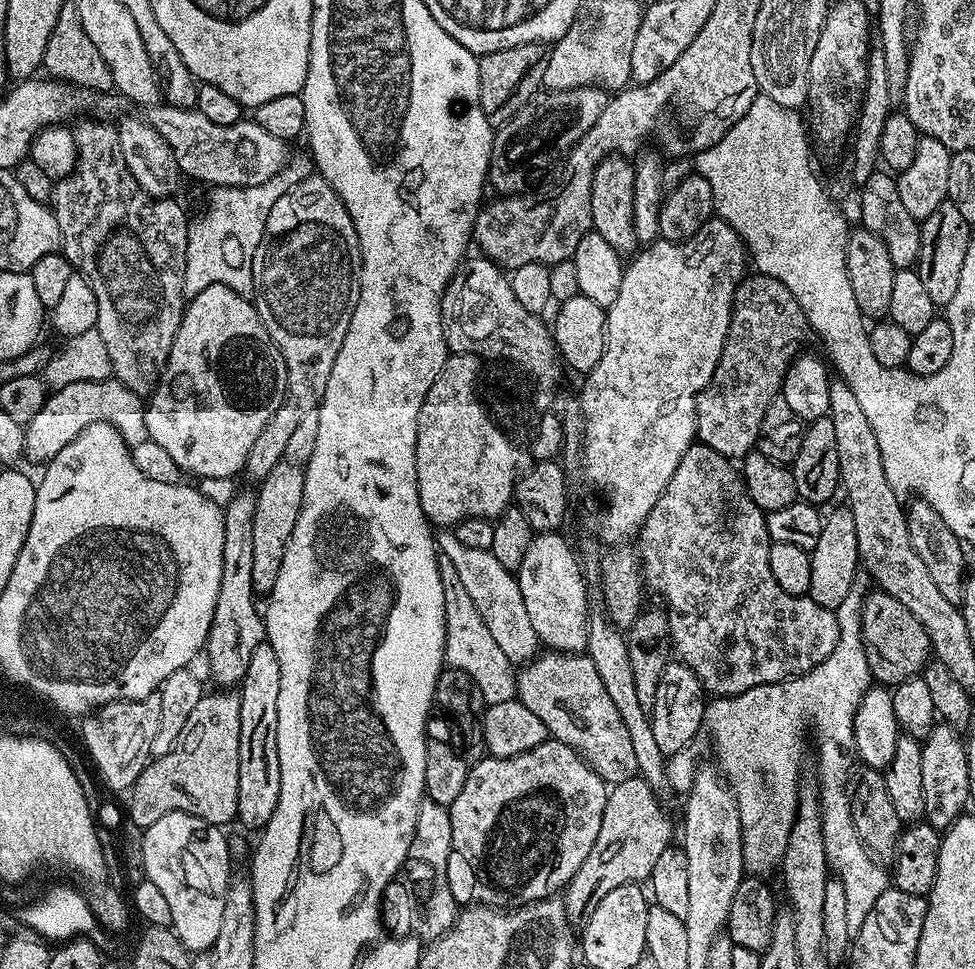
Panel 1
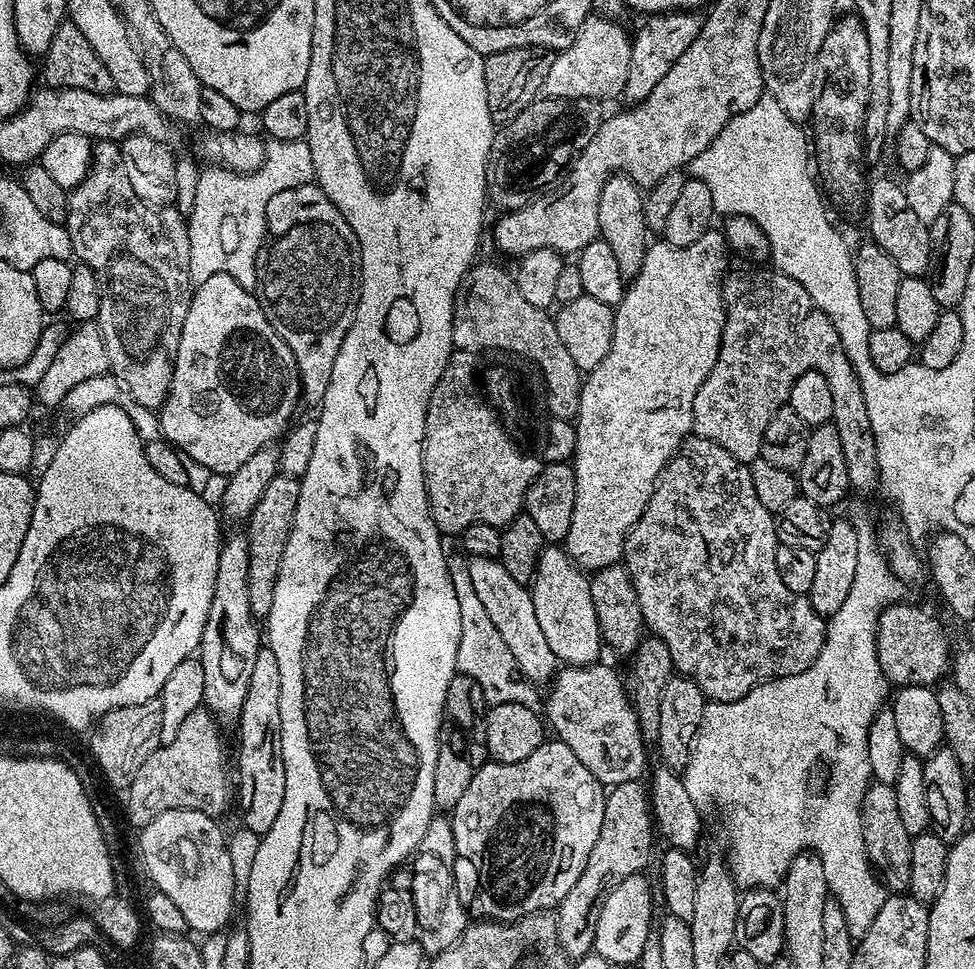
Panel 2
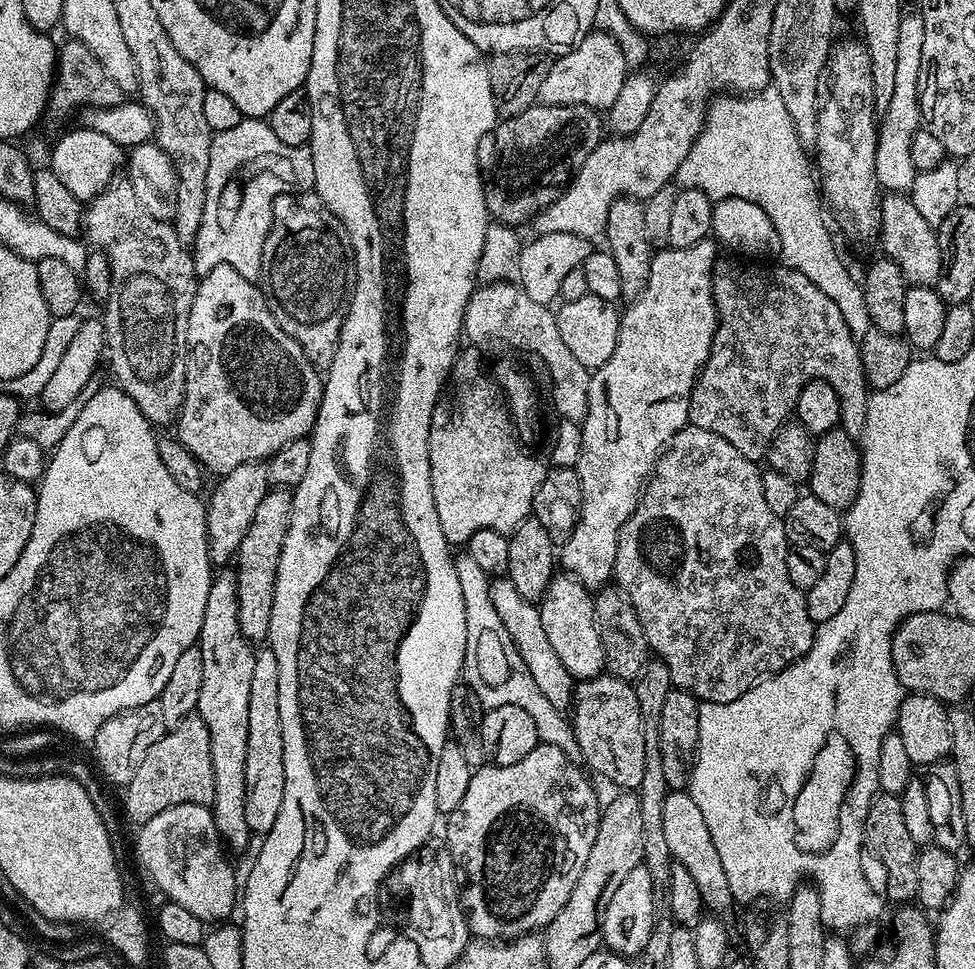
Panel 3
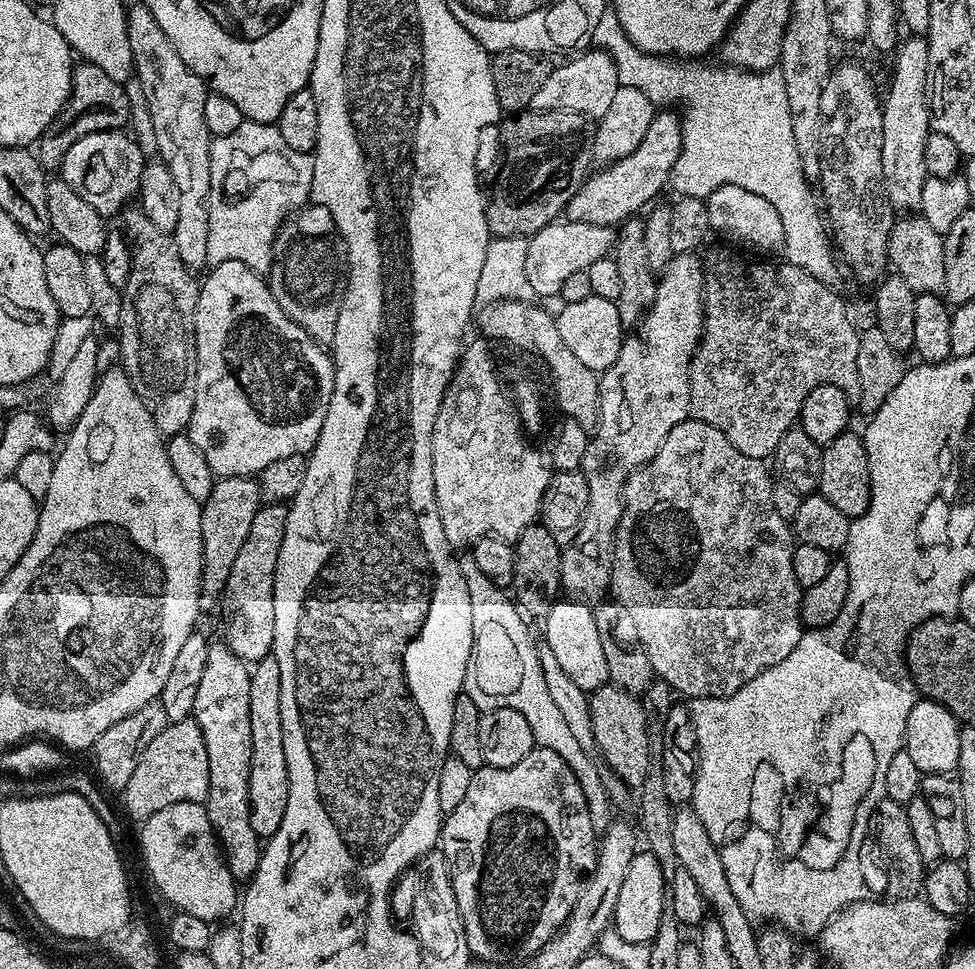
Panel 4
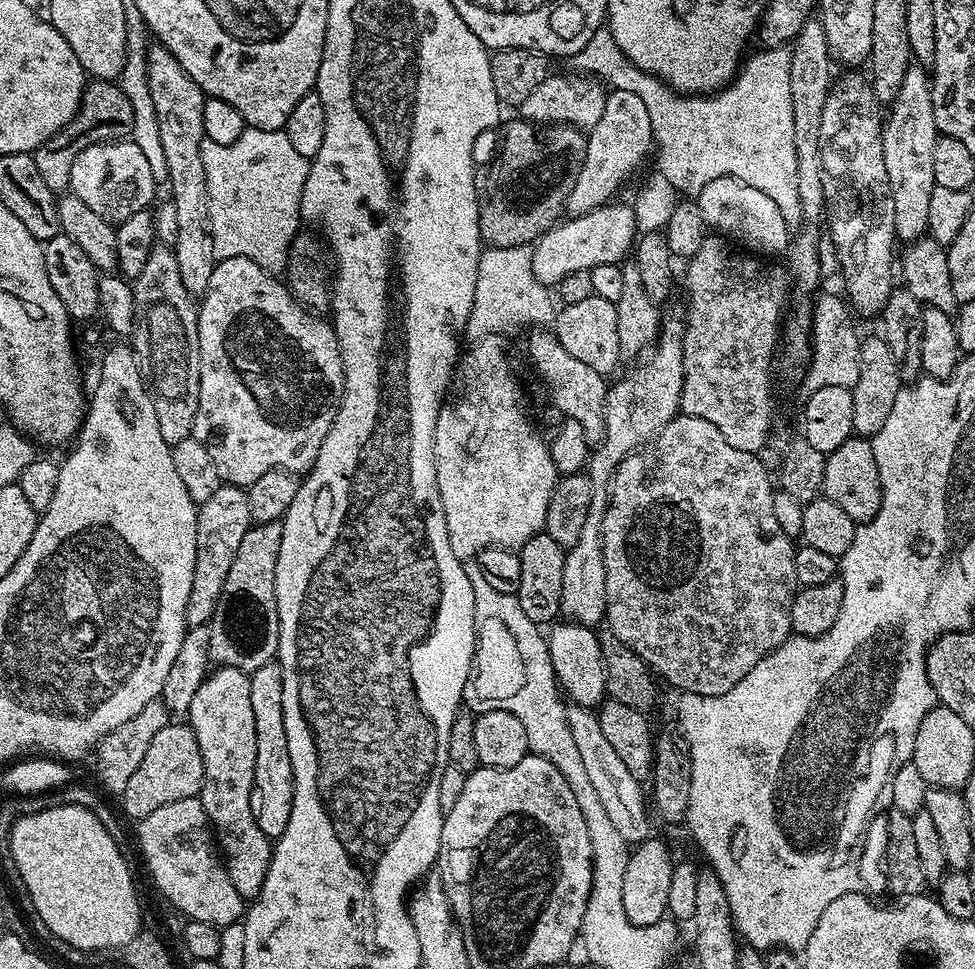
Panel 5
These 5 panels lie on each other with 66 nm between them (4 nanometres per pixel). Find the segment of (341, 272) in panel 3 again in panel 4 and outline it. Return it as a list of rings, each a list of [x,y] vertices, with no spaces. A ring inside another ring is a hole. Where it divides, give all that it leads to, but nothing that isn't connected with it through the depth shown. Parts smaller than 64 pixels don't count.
[[[309,203],[281,224],[280,233],[276,235],[272,247],[272,268],[266,273],[266,279],[275,307],[277,304],[287,319],[298,322],[306,334],[318,341],[332,341],[334,330],[338,330],[338,314],[344,301],[344,292],[348,289],[348,248],[326,206]]]

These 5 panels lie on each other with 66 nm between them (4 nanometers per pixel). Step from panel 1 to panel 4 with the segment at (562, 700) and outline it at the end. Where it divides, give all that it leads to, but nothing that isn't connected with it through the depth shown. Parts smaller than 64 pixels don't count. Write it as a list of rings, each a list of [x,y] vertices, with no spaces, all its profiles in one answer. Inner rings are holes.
[[[609,682],[588,698],[590,722],[594,726],[595,751],[609,764],[611,775],[617,776],[629,789],[639,790],[646,779],[654,745],[648,741],[644,705],[637,697]]]

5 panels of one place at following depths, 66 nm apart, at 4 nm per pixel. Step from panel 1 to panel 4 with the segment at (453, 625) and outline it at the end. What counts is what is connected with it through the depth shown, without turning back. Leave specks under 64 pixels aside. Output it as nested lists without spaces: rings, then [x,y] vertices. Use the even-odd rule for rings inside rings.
[[[471,554],[461,555],[458,563],[462,578],[466,578],[466,590],[470,590],[474,626],[472,653],[464,675],[463,695],[469,696],[481,713],[493,712],[499,708],[518,710],[518,714],[522,714],[522,718],[530,722],[530,734],[534,734],[537,745],[554,750],[554,754],[558,754],[558,758],[562,758],[566,766],[570,766],[574,778],[582,786],[590,822],[596,830],[604,830],[614,820],[614,805],[604,789],[601,772],[596,770],[591,760],[593,757],[582,750],[582,746],[578,746],[574,733],[562,718],[557,704],[550,699],[546,678],[542,678],[540,649],[537,641],[532,641],[532,632],[527,624],[529,621],[505,589],[494,586],[490,578],[482,575],[482,570],[478,570]]]

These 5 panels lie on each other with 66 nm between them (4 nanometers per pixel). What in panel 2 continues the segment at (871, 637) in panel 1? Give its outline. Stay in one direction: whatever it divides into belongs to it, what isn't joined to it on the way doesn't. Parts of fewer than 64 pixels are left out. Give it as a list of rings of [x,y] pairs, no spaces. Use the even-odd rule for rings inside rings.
[[[904,603],[892,604],[876,620],[876,653],[882,674],[889,685],[900,688],[911,684],[939,685],[950,672],[948,636],[926,609]]]

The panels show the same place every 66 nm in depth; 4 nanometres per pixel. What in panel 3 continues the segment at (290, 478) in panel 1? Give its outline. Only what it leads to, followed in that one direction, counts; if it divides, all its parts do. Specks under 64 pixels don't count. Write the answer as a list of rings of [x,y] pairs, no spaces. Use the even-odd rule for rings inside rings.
[[[273,487],[254,510],[254,518],[234,557],[238,582],[238,626],[250,642],[267,641],[270,630],[270,614],[274,606],[274,586],[278,578],[278,558],[282,558],[282,542],[286,542],[286,530],[290,530],[292,492],[287,487]]]

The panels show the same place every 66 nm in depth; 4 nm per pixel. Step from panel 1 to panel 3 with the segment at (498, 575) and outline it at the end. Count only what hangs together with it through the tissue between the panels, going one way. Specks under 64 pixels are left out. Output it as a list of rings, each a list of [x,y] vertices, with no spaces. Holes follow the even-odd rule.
[[[506,578],[493,579],[488,589],[490,602],[494,610],[498,610],[498,618],[502,618],[502,626],[510,630],[510,638],[514,638],[514,644],[518,646],[518,652],[522,654],[522,660],[526,662],[526,668],[530,670],[530,676],[534,678],[538,690],[542,690],[546,702],[561,710],[571,709],[574,677],[570,674],[570,670],[566,670],[566,666],[562,666],[562,658],[558,658],[550,637],[546,635],[546,626],[542,626],[539,607],[533,601],[522,598],[522,594],[518,594],[518,590],[514,587],[514,582]]]

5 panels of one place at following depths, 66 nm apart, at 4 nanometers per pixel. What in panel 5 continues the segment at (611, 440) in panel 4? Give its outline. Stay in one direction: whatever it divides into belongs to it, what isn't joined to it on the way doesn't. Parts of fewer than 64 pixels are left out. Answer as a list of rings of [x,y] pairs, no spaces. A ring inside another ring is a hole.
[[[665,319],[660,330],[660,338],[651,349],[650,355],[632,366],[637,366],[637,368],[630,369],[617,384],[613,383],[608,389],[608,401],[604,407],[606,418],[604,439],[591,449],[586,465],[587,476],[592,480],[593,498],[589,504],[582,532],[572,548],[565,551],[562,566],[561,613],[571,623],[581,624],[583,628],[595,629],[596,624],[603,625],[608,615],[606,610],[606,566],[600,533],[602,518],[608,509],[608,485],[611,484],[612,476],[616,473],[618,465],[630,453],[645,447],[656,433],[661,432],[680,412],[680,395],[684,377],[682,374],[683,341],[683,319]]]

